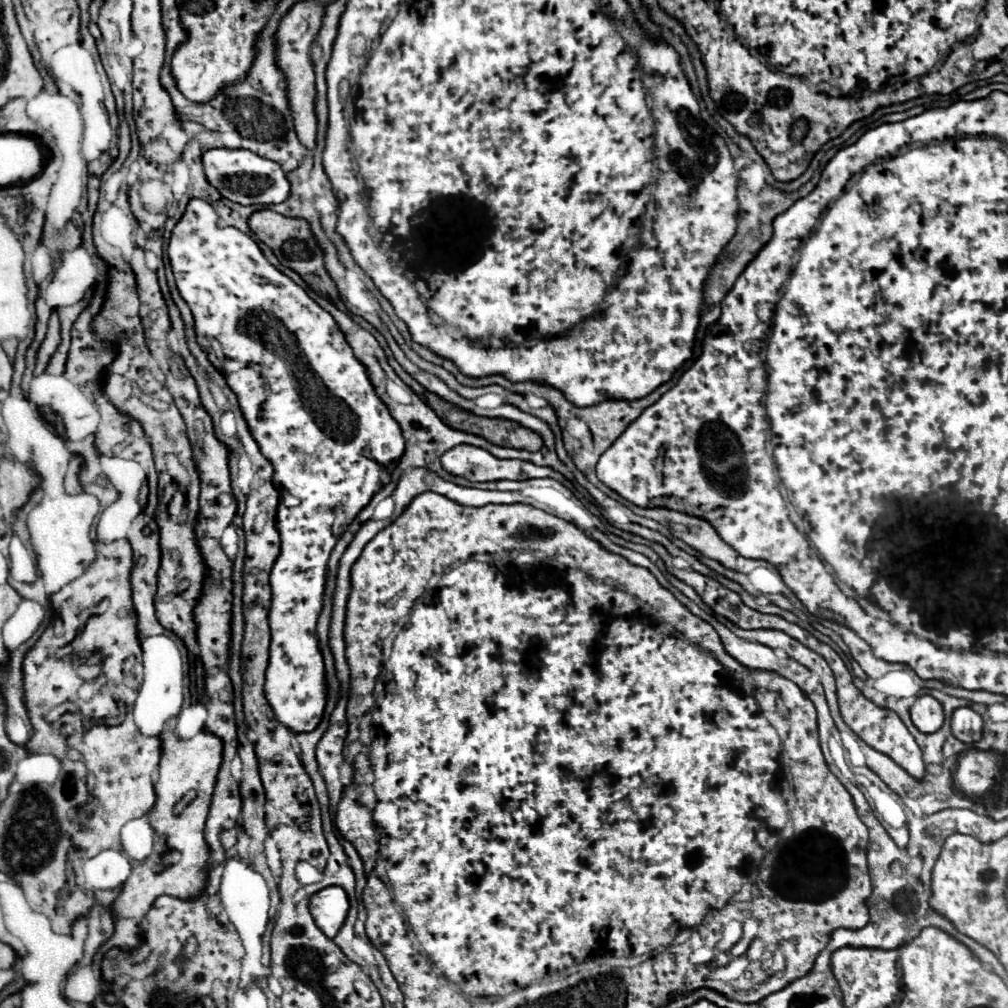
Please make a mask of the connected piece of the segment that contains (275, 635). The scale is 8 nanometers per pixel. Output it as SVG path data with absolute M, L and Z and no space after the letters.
M191 199L187 203L169 239L169 261L177 289L193 313L199 347L237 395L251 437L273 465L273 485L279 493L275 527L279 529L281 551L269 573L271 647L265 697L285 727L293 733L307 733L319 725L327 693L315 621L323 605L329 553L355 515L389 483L391 471L405 451L405 441L399 423L377 397L365 367L353 357L335 319L303 287L277 271L249 235L235 227L221 227L207 201Z

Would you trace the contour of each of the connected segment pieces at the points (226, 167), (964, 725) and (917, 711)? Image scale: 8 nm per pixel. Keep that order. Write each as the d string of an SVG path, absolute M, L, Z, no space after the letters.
M207 149L203 153L203 171L207 181L219 189L223 197L241 205L275 205L289 197L289 181L275 161L255 155L249 149Z
M959 707L951 717L951 729L959 741L977 743L983 731L981 715L975 713L971 707Z
M921 695L911 707L911 719L921 733L935 733L943 725L943 707L935 697Z

